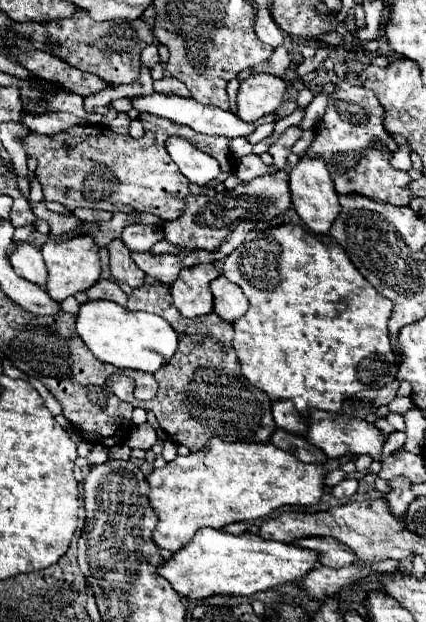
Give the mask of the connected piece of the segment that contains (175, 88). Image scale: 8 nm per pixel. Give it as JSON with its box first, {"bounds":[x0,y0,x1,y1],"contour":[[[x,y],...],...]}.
{"bounds":[154,77,190,97],"contour":[[[162,77],[156,81],[154,85],[156,91],[162,91],[162,93],[168,93],[168,95],[182,95],[182,97],[190,97],[190,91],[186,89],[186,85],[174,77]]]}

